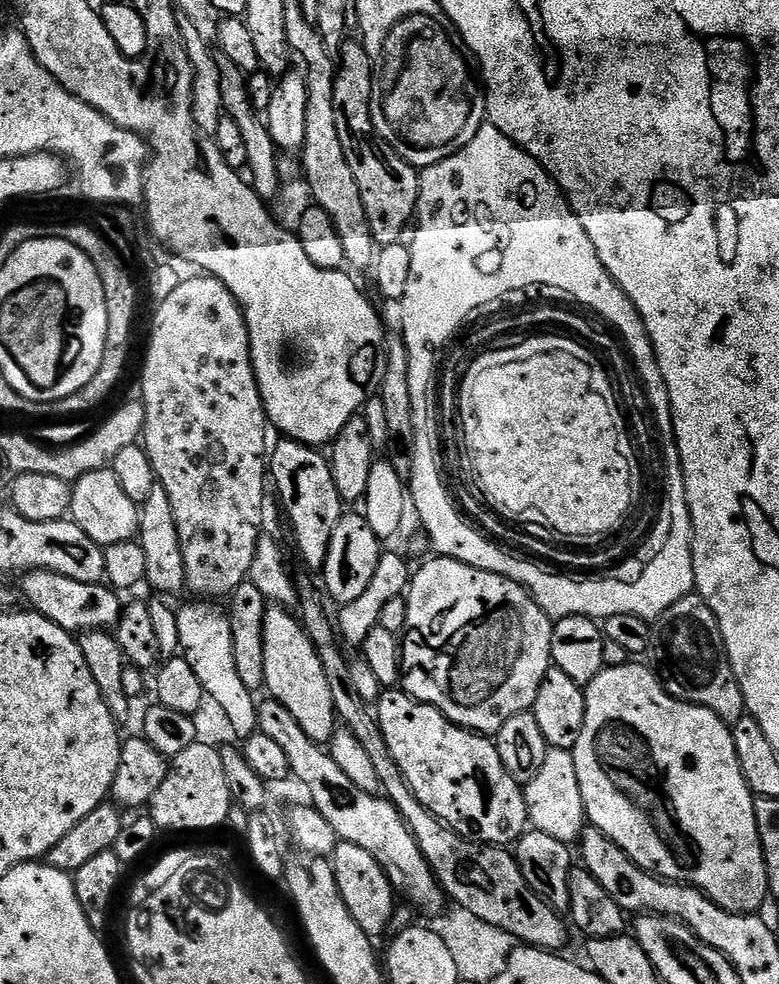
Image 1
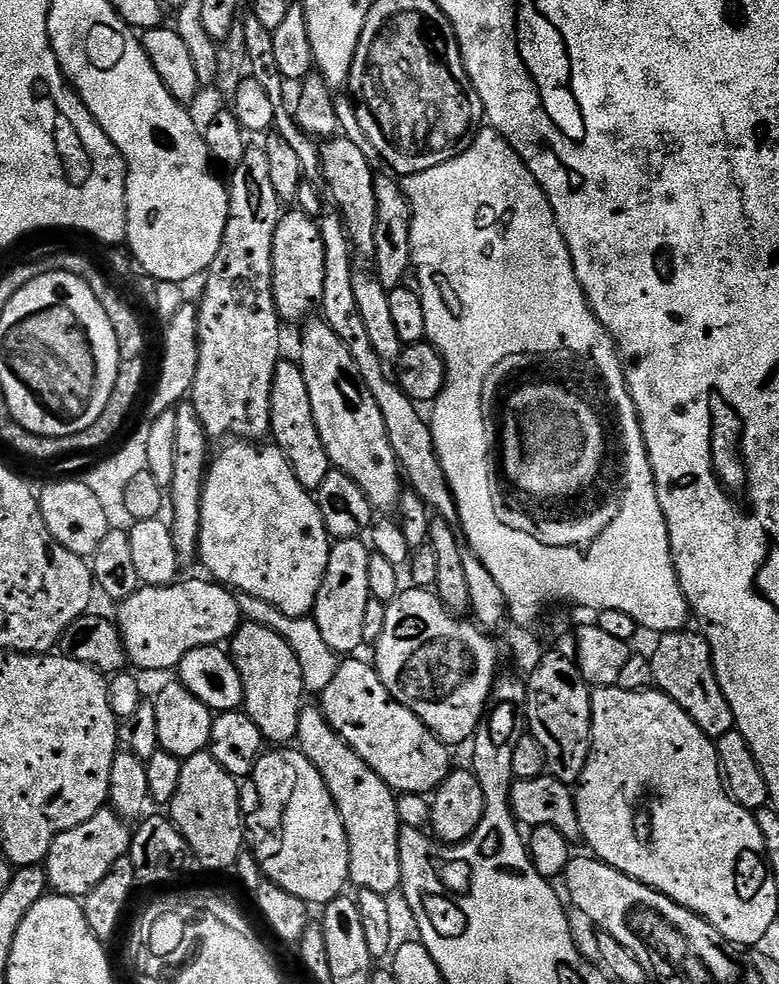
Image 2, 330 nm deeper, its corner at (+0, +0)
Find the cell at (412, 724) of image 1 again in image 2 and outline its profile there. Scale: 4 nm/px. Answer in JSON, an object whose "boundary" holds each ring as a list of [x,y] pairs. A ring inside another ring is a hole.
{"boundary":[[[360,658],[345,659],[334,674],[330,686],[326,686],[326,690],[319,693],[318,707],[320,711],[330,722],[332,729],[388,783],[388,787],[393,792],[397,794],[435,793],[454,768],[452,756],[448,753],[451,752],[449,745],[439,740],[410,709],[392,698],[390,690],[386,690],[382,678],[369,661],[367,664],[364,660],[356,659]]]}

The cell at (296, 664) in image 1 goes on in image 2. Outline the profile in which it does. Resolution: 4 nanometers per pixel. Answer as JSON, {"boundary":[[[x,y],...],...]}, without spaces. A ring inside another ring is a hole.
{"boundary":[[[306,706],[298,718],[295,738],[298,751],[322,774],[334,798],[348,839],[348,879],[357,889],[374,890],[386,897],[401,887],[402,862],[398,854],[399,818],[397,793],[336,733],[319,707]]]}

